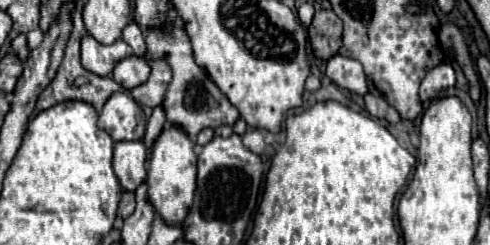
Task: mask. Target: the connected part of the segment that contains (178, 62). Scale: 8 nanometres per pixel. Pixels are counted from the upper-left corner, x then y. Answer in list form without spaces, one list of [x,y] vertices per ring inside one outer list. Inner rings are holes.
[[[172,25],[172,29],[148,29],[146,31],[146,59],[164,59],[172,69],[172,81],[168,85],[168,91],[164,95],[162,107],[166,113],[168,123],[180,127],[186,131],[190,139],[196,139],[196,135],[204,127],[220,127],[220,125],[234,125],[238,119],[238,109],[228,101],[228,97],[212,83],[208,73],[196,65],[192,55],[192,45],[184,29]]]

